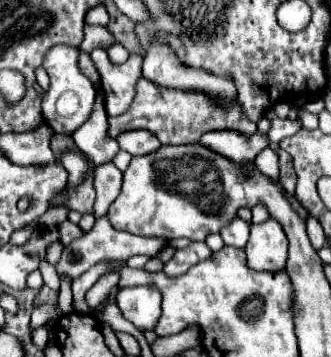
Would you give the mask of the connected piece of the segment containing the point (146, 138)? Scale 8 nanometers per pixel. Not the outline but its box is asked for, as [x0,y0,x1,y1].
[118,131,162,155]

